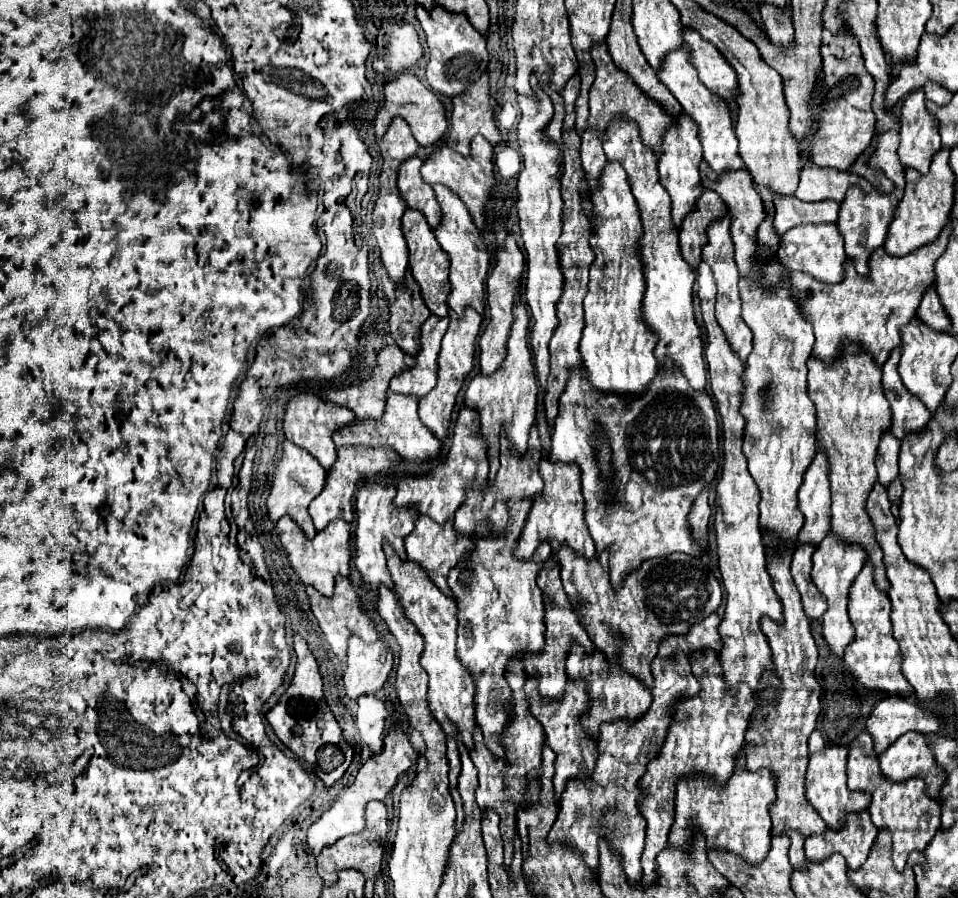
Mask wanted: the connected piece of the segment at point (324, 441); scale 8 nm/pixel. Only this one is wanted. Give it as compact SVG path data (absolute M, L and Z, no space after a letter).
M301 393L301 395L293 395L285 405L283 433L291 443L295 443L297 447L311 453L325 469L329 469L337 459L337 449L335 449L331 435L335 429L345 427L353 419L355 419L355 415L349 413L349 409L335 405L335 403L329 403L329 401L323 401L321 397L317 397L313 393Z

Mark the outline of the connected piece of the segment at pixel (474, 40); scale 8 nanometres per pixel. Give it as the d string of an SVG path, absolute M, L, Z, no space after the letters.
M417 5L417 19L425 31L425 41L429 47L427 83L435 91L447 97L455 97L457 93L465 91L487 69L489 57L485 49L485 35L473 29L465 13L453 13L441 5L435 5L431 11Z

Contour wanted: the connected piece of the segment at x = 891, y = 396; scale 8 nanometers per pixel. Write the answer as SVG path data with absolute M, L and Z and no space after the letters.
M893 349L891 357L883 365L883 389L893 411L891 433L897 439L905 437L907 433L919 433L931 419L931 411L921 403L921 399L913 397L905 389L897 373L899 357L901 357L901 349Z

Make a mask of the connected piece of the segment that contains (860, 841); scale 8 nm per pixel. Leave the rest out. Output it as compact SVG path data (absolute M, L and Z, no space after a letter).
M867 809L849 813L837 831L827 827L821 835L809 835L805 839L805 855L809 861L823 861L833 853L841 853L847 865L857 869L865 863L877 833L879 829L873 825Z

